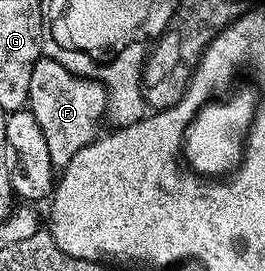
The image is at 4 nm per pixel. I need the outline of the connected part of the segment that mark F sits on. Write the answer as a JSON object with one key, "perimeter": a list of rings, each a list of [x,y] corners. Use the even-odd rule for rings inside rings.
{"perimeter":[[[47,57],[37,60],[30,73],[26,107],[31,111],[34,121],[38,121],[38,129],[42,129],[53,168],[63,169],[74,153],[78,153],[78,149],[90,145],[97,138],[101,130],[100,119],[102,123],[106,115],[106,106],[107,96],[98,80],[84,79],[70,73],[70,69]]]}

